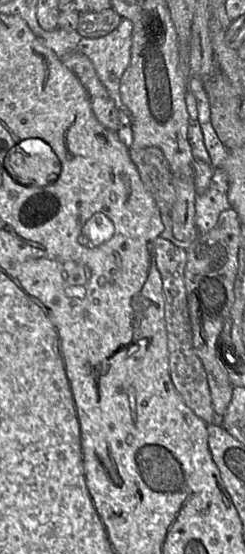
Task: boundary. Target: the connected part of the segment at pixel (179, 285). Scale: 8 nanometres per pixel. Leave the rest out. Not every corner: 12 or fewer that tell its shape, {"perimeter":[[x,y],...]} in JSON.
{"perimeter":[[154,241],[171,380],[184,403],[220,425],[193,347],[184,277],[187,252]]}

